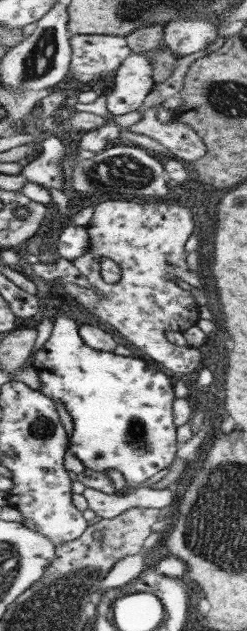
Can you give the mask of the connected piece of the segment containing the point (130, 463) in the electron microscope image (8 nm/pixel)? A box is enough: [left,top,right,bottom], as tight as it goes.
[34,313,179,495]

